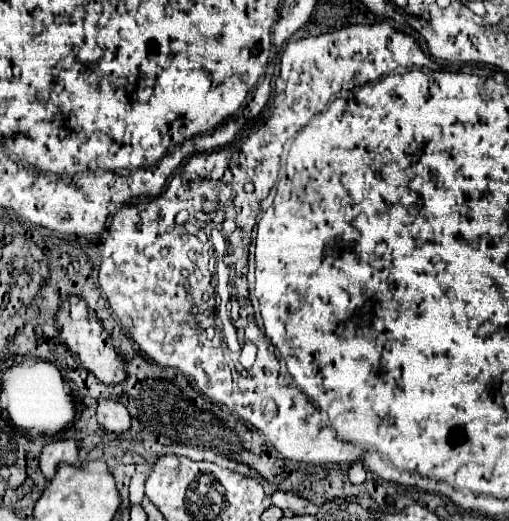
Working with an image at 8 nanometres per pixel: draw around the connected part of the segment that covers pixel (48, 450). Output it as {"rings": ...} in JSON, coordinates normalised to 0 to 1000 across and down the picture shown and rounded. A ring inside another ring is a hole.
{"rings":[[[114,845],[114,848],[90,852],[79,868],[79,898],[83,898],[86,917],[102,921],[118,887],[157,894],[161,883],[153,875],[153,864],[157,864],[157,856],[149,845]]]}

